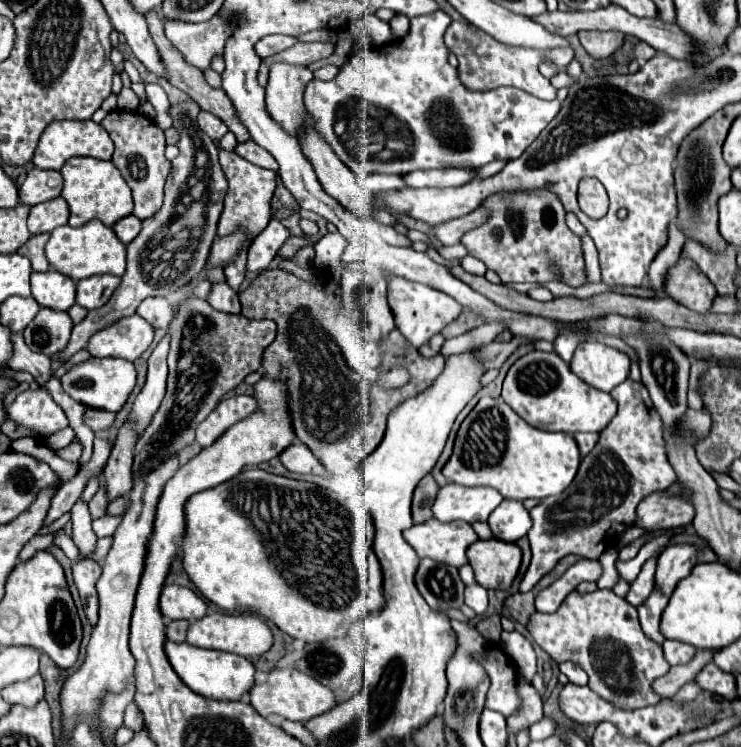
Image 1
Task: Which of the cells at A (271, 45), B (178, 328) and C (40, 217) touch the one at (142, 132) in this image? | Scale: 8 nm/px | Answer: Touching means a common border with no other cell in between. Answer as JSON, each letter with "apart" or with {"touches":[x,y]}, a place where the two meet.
{"A":"apart","B":"apart","C":"apart"}

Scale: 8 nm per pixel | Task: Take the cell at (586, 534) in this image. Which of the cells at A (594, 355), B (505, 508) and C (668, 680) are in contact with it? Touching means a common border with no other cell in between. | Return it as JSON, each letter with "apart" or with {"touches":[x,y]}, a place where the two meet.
{"A":{"touches":[618,384]},"B":{"touches":[531,522]},"C":"apart"}

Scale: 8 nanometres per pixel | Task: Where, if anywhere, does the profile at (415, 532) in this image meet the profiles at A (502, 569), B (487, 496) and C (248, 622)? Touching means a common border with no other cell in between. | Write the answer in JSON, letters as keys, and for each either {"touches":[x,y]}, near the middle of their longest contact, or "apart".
{"A":{"touches":[467,549]},"B":{"touches":[452,521]},"C":"apart"}

